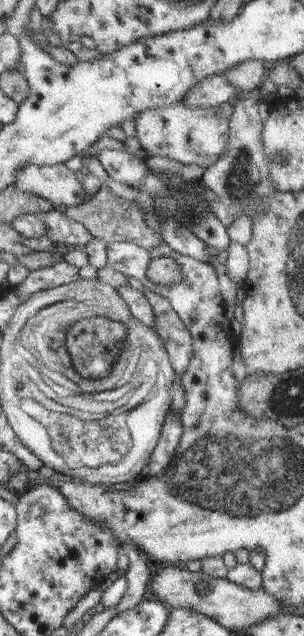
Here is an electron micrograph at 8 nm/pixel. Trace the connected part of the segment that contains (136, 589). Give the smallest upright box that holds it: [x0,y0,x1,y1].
[115,542,150,614]

